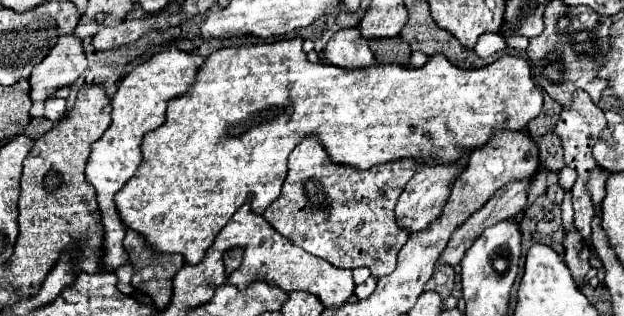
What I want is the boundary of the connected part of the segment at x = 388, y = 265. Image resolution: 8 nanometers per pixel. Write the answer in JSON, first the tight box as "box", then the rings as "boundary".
{"box":[264,139,416,277],"boundary":[[[304,139],[288,157],[288,175],[282,187],[280,197],[264,211],[264,219],[286,239],[290,239],[300,249],[308,251],[314,257],[326,259],[334,267],[340,269],[356,269],[368,267],[374,277],[388,275],[396,269],[398,251],[408,239],[408,233],[400,233],[396,229],[394,207],[404,189],[404,185],[416,173],[416,161],[396,161],[390,165],[374,165],[372,169],[348,169],[340,165],[332,165],[328,155],[318,139]]]}

